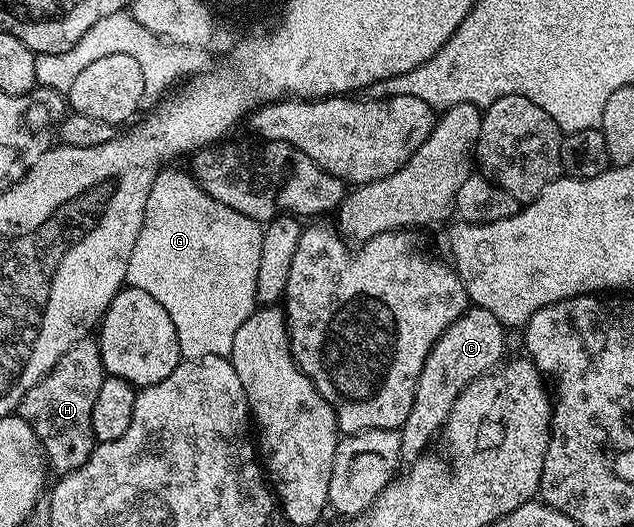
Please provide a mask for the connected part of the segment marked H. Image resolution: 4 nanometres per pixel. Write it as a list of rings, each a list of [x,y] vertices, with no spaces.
[[[97,339],[78,340],[52,366],[52,370],[20,402],[17,415],[32,426],[36,438],[42,444],[47,465],[58,474],[65,474],[84,466],[94,453],[96,441],[92,430],[92,405],[104,379],[102,359]]]

